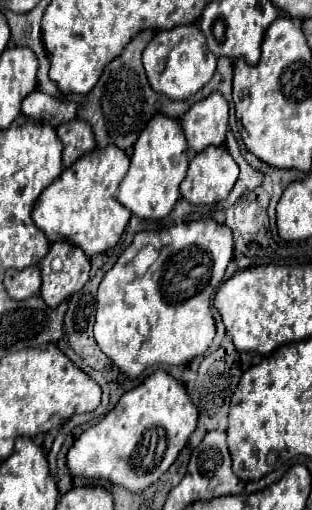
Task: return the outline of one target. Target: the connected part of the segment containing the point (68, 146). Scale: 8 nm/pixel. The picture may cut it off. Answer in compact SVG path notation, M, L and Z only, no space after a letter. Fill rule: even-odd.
M71 120L57 128L57 136L63 142L63 166L69 168L77 158L95 148L93 130L83 120Z

